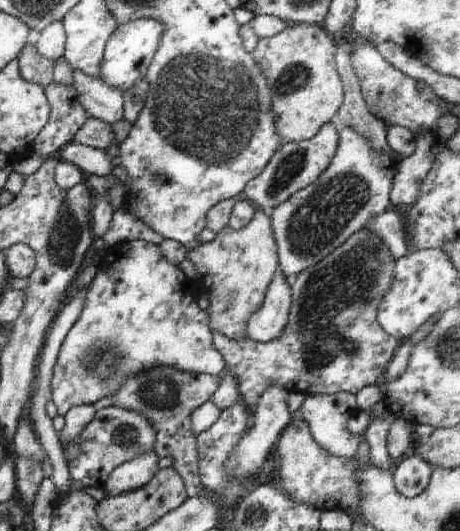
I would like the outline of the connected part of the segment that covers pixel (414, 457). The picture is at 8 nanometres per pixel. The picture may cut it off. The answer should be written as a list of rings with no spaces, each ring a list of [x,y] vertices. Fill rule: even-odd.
[[[409,452],[395,463],[391,472],[398,493],[412,499],[428,487],[433,467],[428,461],[424,461],[421,452]]]

